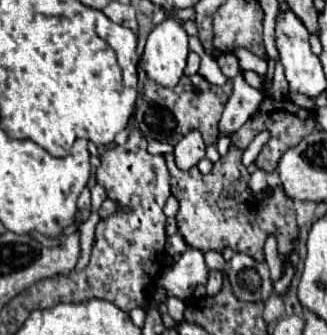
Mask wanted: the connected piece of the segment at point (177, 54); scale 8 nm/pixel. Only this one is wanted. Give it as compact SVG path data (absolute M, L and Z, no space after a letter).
M165 19L147 37L141 65L151 81L163 87L175 87L187 63L187 33L175 19Z

